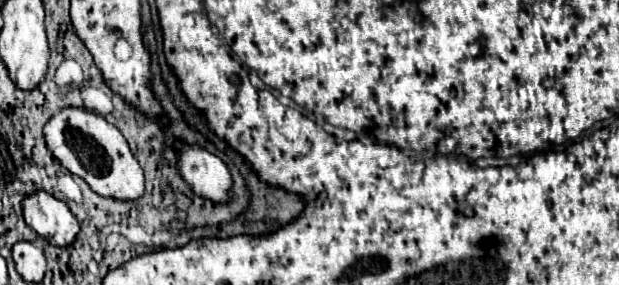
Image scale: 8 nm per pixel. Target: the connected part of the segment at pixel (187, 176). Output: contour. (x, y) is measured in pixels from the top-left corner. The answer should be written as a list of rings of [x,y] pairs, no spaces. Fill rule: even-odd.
[[[182,144],[180,148],[182,148],[182,156],[178,162],[180,176],[192,186],[196,194],[210,198],[212,202],[226,202],[228,188],[232,184],[226,164],[202,148],[190,148]]]

